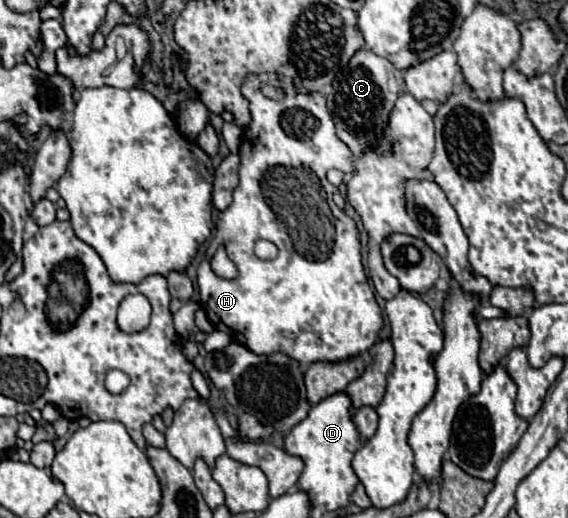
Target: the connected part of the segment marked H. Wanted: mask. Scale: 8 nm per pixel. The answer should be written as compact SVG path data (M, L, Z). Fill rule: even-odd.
M275 74L247 76L243 84L243 96L249 100L253 122L245 126L245 134L243 134L243 144L241 144L243 150L239 150L241 154L239 186L233 192L233 202L227 210L219 212L213 242L205 254L205 260L199 264L197 270L201 308L205 310L215 330L225 330L233 338L233 342L243 344L255 354L261 356L285 354L291 356L301 368L307 368L313 362L335 364L343 360L353 360L361 352L367 352L379 340L383 318L381 318L381 308L375 302L375 294L369 288L367 276L363 272L361 242L359 242L357 228L353 220L347 218L335 206L331 196L337 192L337 188L325 180L325 172L331 168L337 168L341 172L355 172L351 150L347 148L347 144L343 144L337 138L335 122L327 112L323 96L317 94L313 98L307 98L303 94L295 94L295 90ZM261 84L281 88L283 96L269 98L261 94L259 92ZM283 120L287 120L287 126L291 126L293 132L291 130L287 132L283 128ZM259 238L269 240L279 248L275 260L261 260L255 256L253 246ZM223 242L225 242L227 256L231 258L231 262L235 262L239 270L237 278L233 280L221 278L211 270L211 260L219 244ZM283 330L295 332L297 340L283 340L281 338Z

